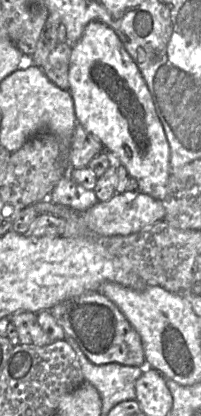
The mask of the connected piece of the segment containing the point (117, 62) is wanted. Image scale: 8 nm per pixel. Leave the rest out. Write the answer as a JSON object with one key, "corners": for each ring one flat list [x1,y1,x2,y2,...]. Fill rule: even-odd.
{"corners":[[92,21,85,27,80,40,72,47,68,79,77,124,100,140,105,151,111,151,119,158,129,176,137,180,140,193,162,201,171,174,170,145,147,84,112,28,98,21]]}

